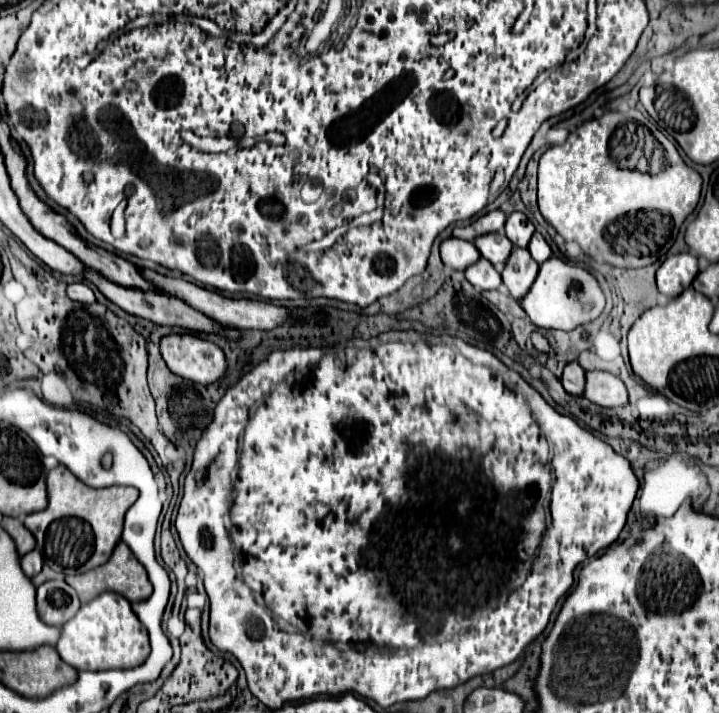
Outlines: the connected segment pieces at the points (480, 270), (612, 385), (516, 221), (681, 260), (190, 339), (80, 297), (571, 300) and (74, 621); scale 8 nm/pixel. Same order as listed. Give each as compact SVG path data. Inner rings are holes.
M480 259L478 263L474 263L472 267L468 267L466 271L466 279L480 291L490 291L490 289L500 289L502 285L502 277L500 273L494 269L494 265L490 265L490 261Z
M588 371L584 397L600 407L620 407L628 403L628 389L612 373Z
M512 213L506 219L506 237L512 241L514 247L526 249L532 235L534 235L534 225L528 221L524 213Z
M676 253L666 257L666 261L656 271L658 291L668 297L678 297L698 273L698 259L690 253Z
M168 335L160 343L160 351L172 373L202 385L220 381L228 369L222 349L194 335Z
M70 283L66 289L68 297L80 303L94 303L94 293L86 283Z
M550 257L540 265L538 277L520 305L526 311L526 315L532 319L532 323L536 323L538 327L570 331L578 325L594 321L604 311L606 297L598 279L590 271L578 265L566 263L558 257Z
M106 591L82 605L80 611L66 625L62 625L56 651L76 671L102 671L116 667L136 667L144 663L150 653L150 643L146 629L130 607L130 601L118 593Z

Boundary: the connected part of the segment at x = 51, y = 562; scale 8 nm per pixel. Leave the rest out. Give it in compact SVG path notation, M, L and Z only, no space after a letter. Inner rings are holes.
M64 465L54 467L46 479L48 507L30 513L24 525L36 537L36 549L42 553L44 563L64 575L86 573L104 565L122 535L122 521L130 505L138 499L134 487L106 487L94 489L74 477Z

